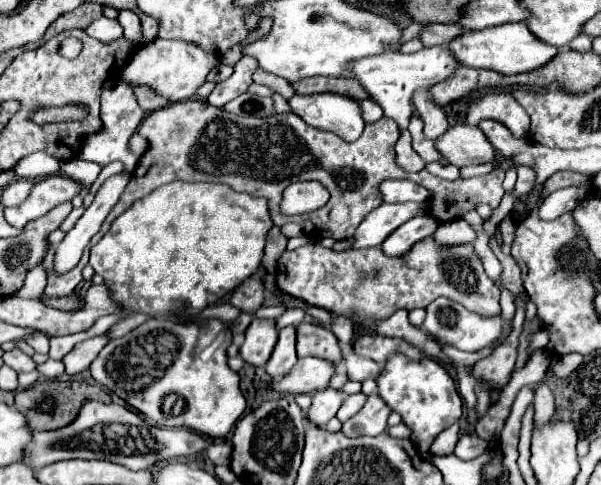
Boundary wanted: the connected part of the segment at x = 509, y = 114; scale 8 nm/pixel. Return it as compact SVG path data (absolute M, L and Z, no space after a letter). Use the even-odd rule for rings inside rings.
M488 91L482 97L470 99L464 119L468 125L478 125L482 119L500 121L516 138L527 138L530 130L528 113L508 91Z

